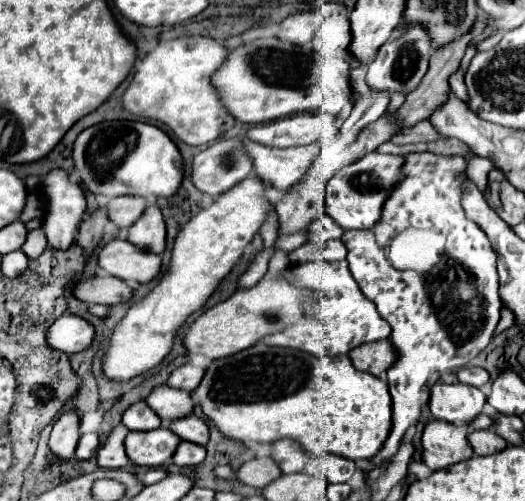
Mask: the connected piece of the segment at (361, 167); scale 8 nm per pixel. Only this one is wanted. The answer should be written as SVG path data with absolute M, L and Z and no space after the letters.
M366 154L352 166L340 170L326 186L326 210L344 230L370 230L382 216L382 206L396 190L404 162L390 162L390 156Z

